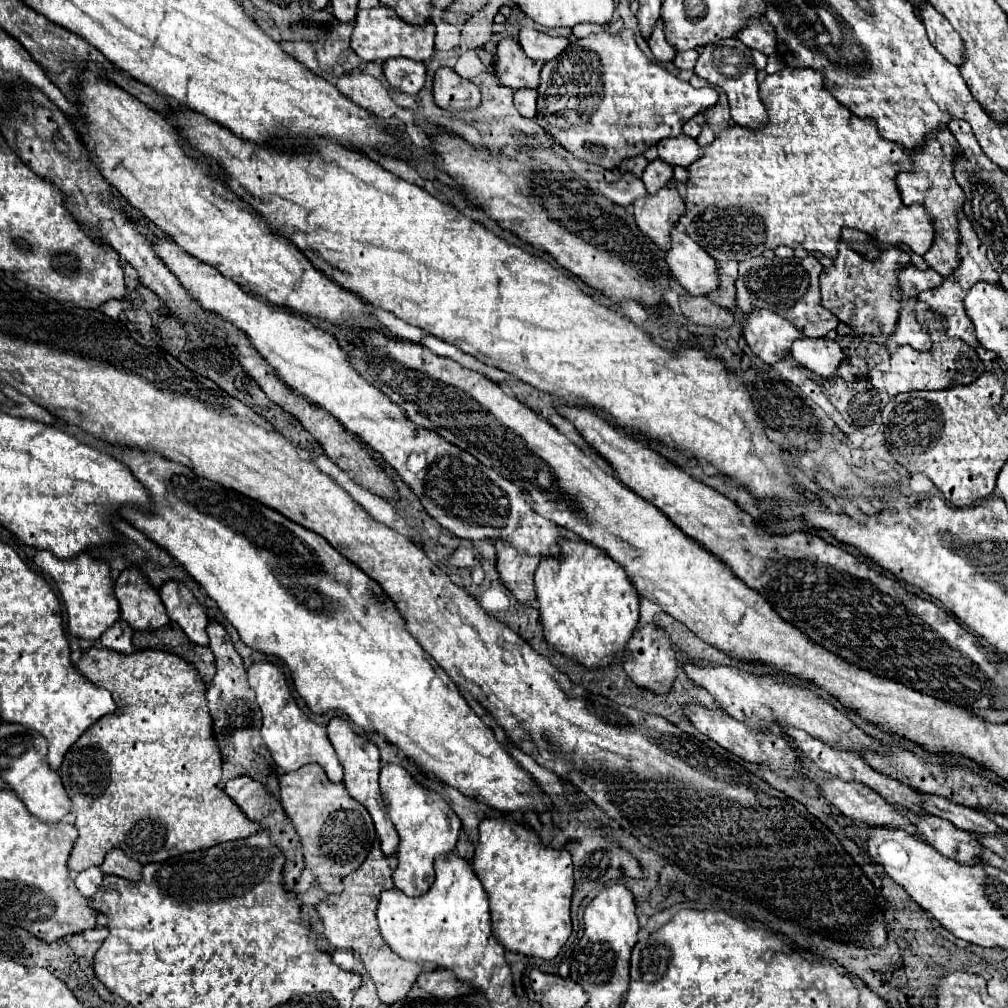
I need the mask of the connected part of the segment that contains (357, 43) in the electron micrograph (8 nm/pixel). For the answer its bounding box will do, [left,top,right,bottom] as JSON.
[351,5,435,61]

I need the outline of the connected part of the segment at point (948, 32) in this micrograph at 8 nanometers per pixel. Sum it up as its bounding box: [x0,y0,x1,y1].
[919,3,963,67]

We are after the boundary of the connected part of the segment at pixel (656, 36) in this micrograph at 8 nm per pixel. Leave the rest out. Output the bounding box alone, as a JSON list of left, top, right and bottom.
[649,19,675,63]

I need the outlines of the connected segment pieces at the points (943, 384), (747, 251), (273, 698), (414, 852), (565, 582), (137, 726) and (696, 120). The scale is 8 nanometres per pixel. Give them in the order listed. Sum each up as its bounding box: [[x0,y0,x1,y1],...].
[[868,303,985,395],[679,69,935,261],[249,661,343,783],[379,765,461,897],[535,537,639,667],[59,647,261,873],[683,115,705,139]]

